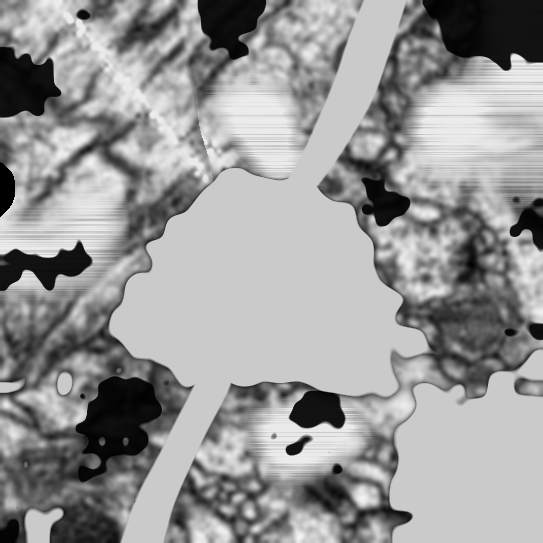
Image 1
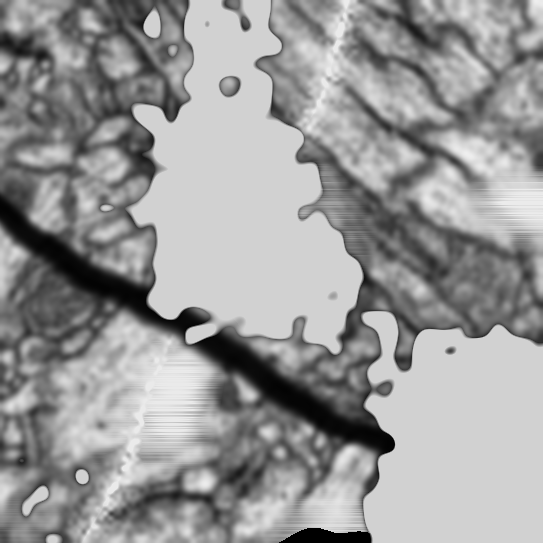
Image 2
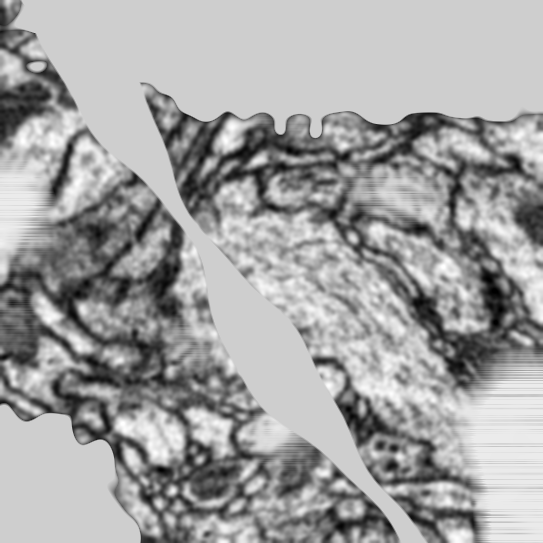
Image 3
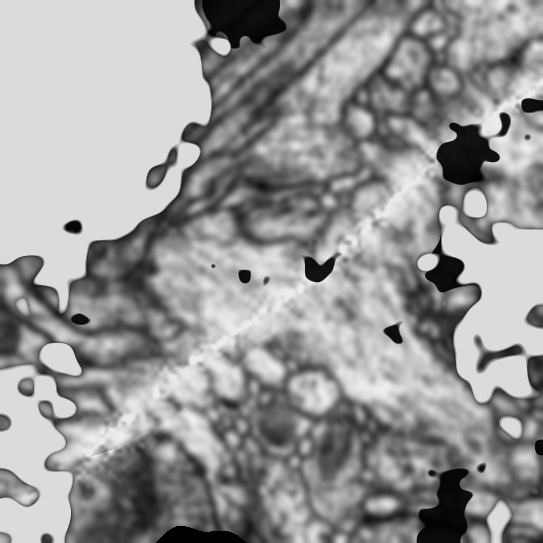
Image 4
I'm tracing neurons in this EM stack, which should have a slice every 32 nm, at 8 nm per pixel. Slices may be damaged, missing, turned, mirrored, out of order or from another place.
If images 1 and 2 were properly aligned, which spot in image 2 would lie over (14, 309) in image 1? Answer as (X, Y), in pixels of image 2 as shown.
(531, 325)

